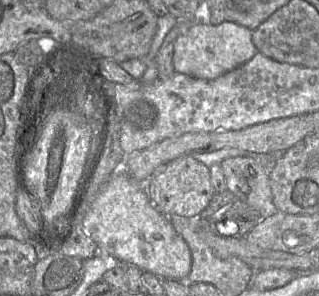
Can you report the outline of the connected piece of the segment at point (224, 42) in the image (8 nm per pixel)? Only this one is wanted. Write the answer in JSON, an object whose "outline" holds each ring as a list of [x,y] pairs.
{"outline":[[[201,21],[177,37],[173,65],[177,73],[197,79],[213,80],[248,62],[257,52],[252,41],[252,30],[233,22],[212,25]]]}

